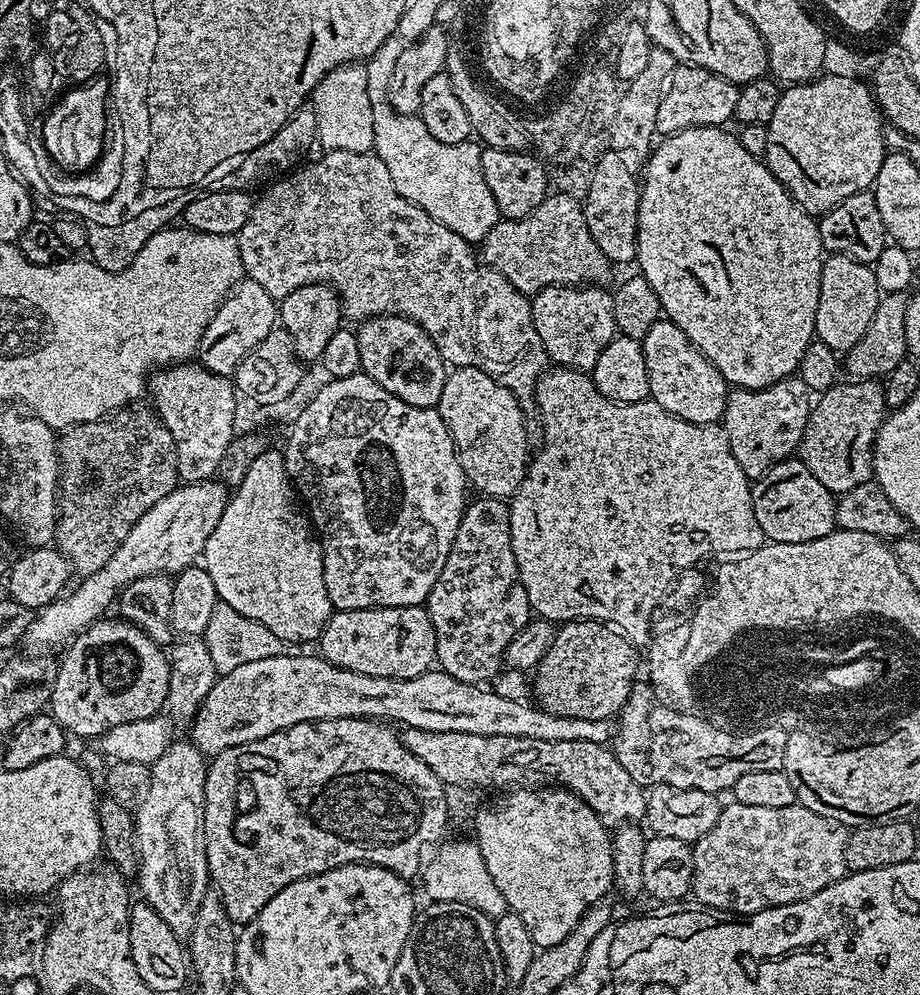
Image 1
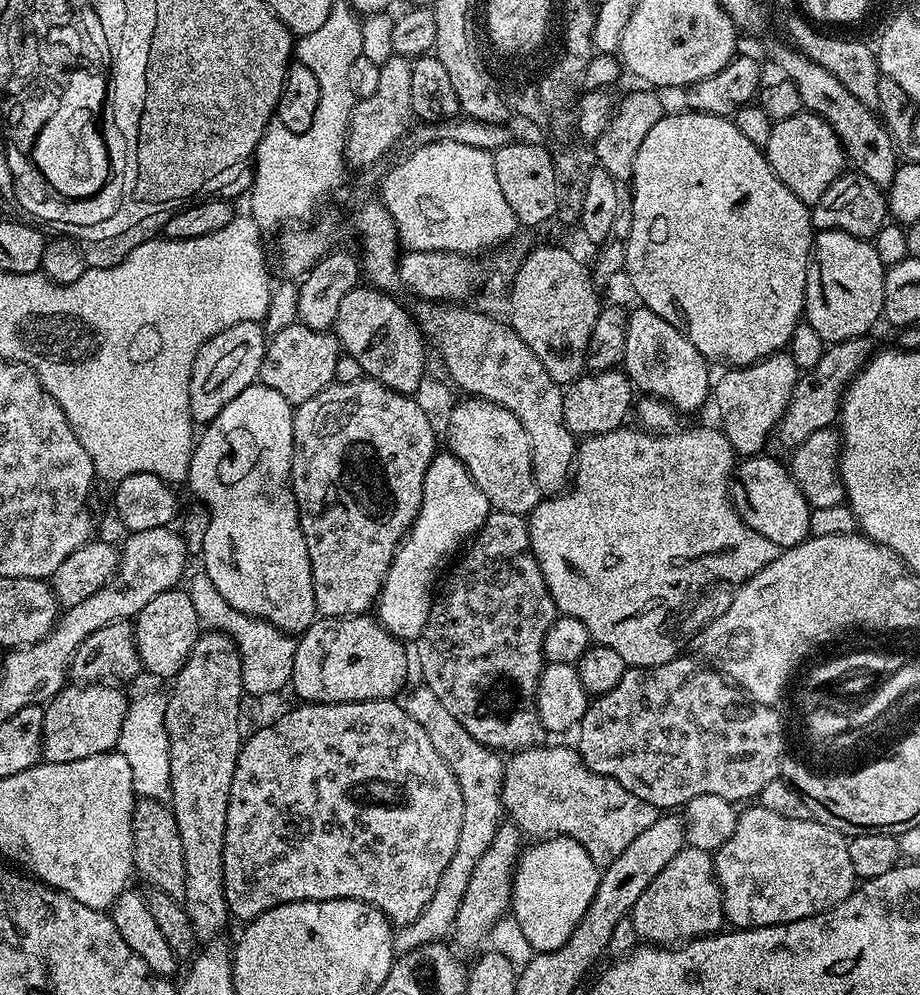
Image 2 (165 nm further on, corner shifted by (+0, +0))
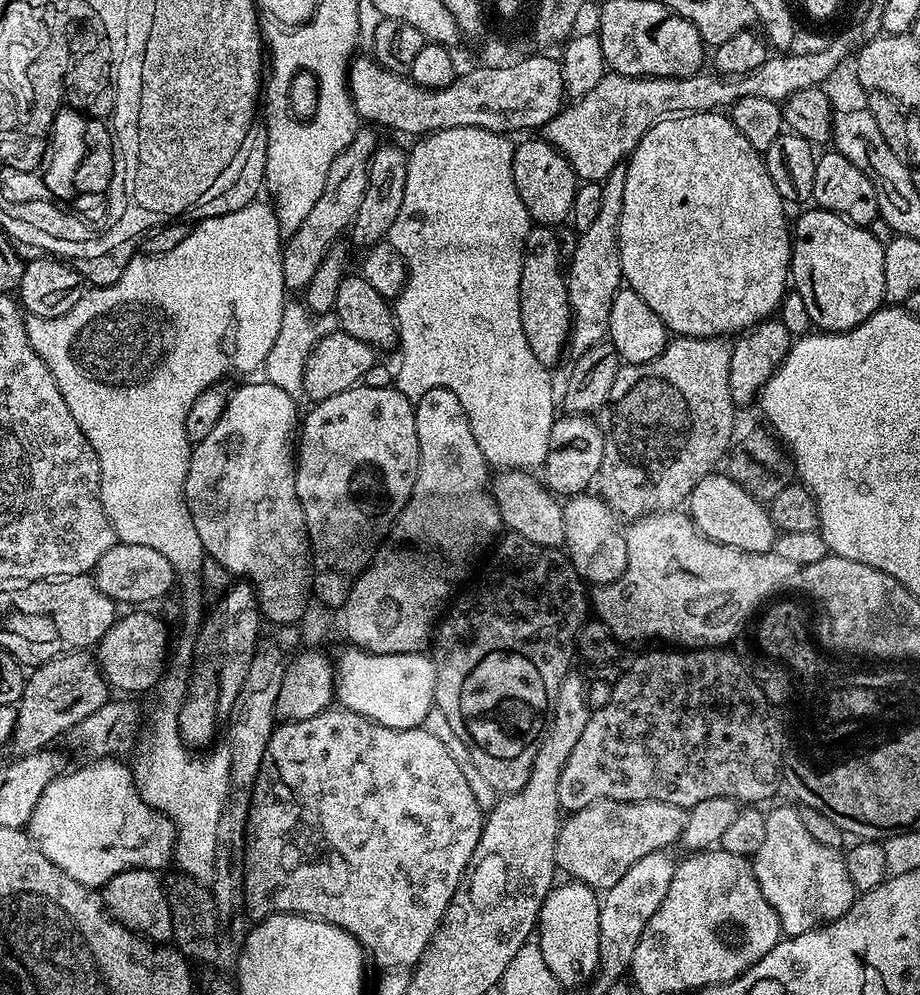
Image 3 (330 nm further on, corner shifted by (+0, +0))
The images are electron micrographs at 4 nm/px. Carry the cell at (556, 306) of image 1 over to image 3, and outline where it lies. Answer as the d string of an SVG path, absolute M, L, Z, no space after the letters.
M533 227L524 243L524 261L520 279L520 309L522 310L522 328L526 330L526 340L530 342L530 348L534 350L534 356L538 358L538 362L546 366L558 363L560 355L565 355L568 347L568 332L572 329L572 307L568 301L566 272L562 267L562 257L558 250L555 231L551 227Z

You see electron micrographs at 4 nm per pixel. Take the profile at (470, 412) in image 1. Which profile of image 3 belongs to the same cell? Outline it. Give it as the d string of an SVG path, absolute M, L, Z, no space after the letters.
M500 470L491 481L490 491L496 499L503 527L507 531L517 532L532 542L551 548L564 544L566 518L563 503L541 477L539 480L536 474L528 470Z

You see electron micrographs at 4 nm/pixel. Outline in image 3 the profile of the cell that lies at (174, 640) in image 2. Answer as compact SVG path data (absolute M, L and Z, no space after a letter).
M128 610L115 624L106 630L94 652L94 659L100 665L100 673L108 682L109 689L120 694L144 692L155 689L164 675L166 661L170 655L168 628L155 616L152 610Z

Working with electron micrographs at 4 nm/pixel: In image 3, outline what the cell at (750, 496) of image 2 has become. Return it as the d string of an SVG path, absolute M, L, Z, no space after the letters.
M717 470L703 476L688 495L686 506L693 520L712 540L747 552L770 552L775 549L778 525L772 520L772 513L765 501L753 496L743 484L733 480L727 471Z

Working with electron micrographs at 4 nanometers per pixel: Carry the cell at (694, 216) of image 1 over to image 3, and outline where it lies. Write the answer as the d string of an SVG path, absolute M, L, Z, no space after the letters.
M719 111L699 112L698 114L690 114L689 116L676 116L672 120L663 120L658 122L647 132L638 142L638 146L628 157L628 169L626 170L626 194L622 194L622 218L620 219L620 265L622 266L622 280L627 287L632 288L642 298L642 302L646 302L646 306L650 306L650 310L654 310L654 314L658 314L658 318L662 318L662 322L668 325L669 329L676 336L718 336L727 337L727 332L731 334L739 334L747 332L755 324L759 324L761 320L769 319L779 309L780 303L784 300L784 293L790 288L790 269L792 267L792 232L790 231L790 216L784 213L786 202L778 194L778 190L774 186L774 182L770 178L768 168L764 165L764 157L761 153L754 150L754 146L750 146L750 142L746 142L746 138L742 138L742 134L738 134L738 130L732 125L731 119L727 115L721 114Z

